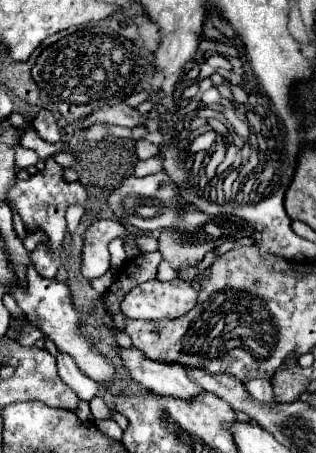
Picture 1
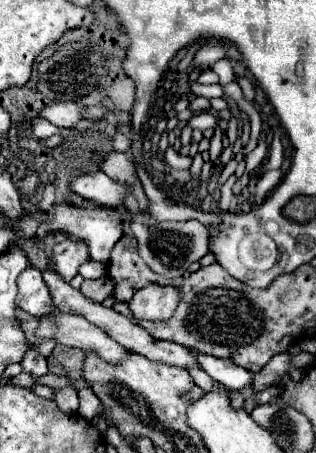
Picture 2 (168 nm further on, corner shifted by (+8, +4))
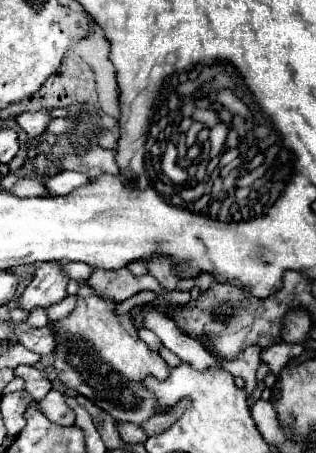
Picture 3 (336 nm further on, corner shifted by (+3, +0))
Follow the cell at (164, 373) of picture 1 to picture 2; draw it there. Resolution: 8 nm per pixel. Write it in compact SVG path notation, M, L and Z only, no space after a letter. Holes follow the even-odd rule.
M54 312L52 316L42 316L40 326L36 328L36 336L56 340L58 344L82 348L86 352L96 352L100 358L108 362L124 360L124 346L116 344L106 332L88 324L84 316Z

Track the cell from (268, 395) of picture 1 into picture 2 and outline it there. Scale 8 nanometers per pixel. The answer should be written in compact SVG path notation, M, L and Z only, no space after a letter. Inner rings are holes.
M192 352L200 368L216 382L224 384L228 390L242 390L244 386L252 384L252 372L246 368L236 366L232 360L222 360L214 356L204 356L200 352Z

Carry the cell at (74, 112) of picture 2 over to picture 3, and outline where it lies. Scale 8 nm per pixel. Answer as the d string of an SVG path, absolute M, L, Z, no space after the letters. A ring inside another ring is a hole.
M43 108L39 112L23 112L15 120L17 120L19 128L23 128L29 136L39 136L45 132L45 128L53 120L53 116L51 116L51 110Z

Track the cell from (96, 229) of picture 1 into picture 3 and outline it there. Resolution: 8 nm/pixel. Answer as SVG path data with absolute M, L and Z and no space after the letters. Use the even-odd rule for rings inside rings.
M45 262L35 270L33 280L21 294L21 308L33 310L35 306L51 306L67 296L69 274L59 262Z

